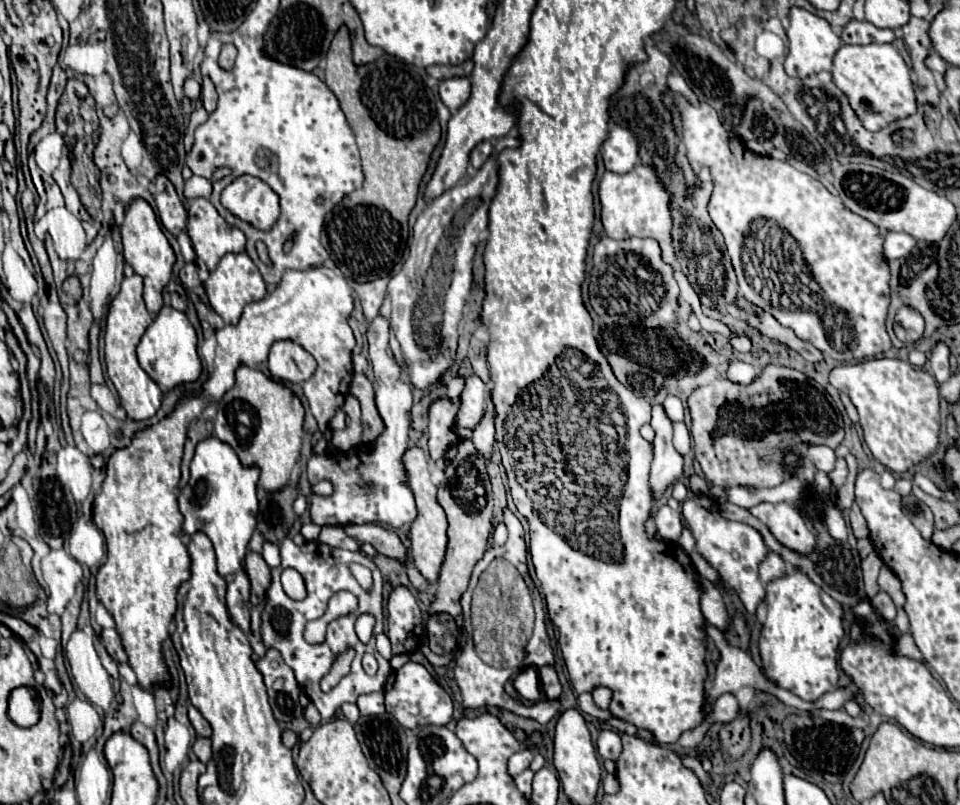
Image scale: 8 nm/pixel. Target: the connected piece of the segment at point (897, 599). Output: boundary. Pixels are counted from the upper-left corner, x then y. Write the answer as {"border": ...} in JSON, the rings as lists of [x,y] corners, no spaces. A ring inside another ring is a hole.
{"border":[[[886,565],[880,569],[878,585],[880,585],[880,589],[884,589],[884,591],[892,597],[892,601],[894,601],[894,605],[896,605],[898,609],[904,605],[906,597],[904,597],[904,593],[902,593],[902,583],[900,583],[900,579],[894,575],[894,571],[888,569]]]}

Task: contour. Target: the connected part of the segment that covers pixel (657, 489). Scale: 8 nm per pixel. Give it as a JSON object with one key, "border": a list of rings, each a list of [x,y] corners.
{"border":[[[662,405],[652,407],[652,429],[656,431],[654,437],[654,461],[650,473],[650,485],[656,497],[662,497],[668,485],[672,485],[682,475],[684,457],[672,445],[672,421],[668,419]]]}

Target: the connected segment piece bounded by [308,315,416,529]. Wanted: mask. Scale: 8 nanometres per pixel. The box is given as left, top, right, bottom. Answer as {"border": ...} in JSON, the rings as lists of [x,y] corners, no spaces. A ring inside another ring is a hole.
{"border":[[[378,315],[370,327],[368,327],[368,353],[370,353],[370,363],[374,367],[374,389],[376,389],[376,407],[382,415],[382,421],[386,423],[386,431],[378,437],[378,443],[374,449],[354,449],[352,453],[336,453],[336,455],[320,455],[320,457],[310,457],[308,461],[308,479],[310,483],[330,479],[334,483],[334,493],[330,497],[312,497],[310,501],[310,515],[312,521],[318,525],[342,525],[346,527],[348,523],[378,523],[378,525],[388,525],[392,529],[400,529],[408,523],[412,523],[416,515],[416,505],[412,491],[406,487],[406,473],[402,467],[402,451],[408,447],[408,429],[410,429],[410,409],[412,409],[412,387],[400,379],[400,365],[396,363],[390,347],[388,347],[388,329],[390,329],[390,319],[384,315]]]}

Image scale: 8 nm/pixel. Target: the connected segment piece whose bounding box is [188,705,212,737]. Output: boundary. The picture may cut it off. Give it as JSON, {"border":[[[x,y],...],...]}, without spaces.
{"border":[[[188,705],[188,717],[190,717],[190,723],[192,723],[196,735],[200,735],[200,737],[210,737],[210,735],[212,735],[210,723],[202,717],[202,713],[200,713],[196,707]]]}

